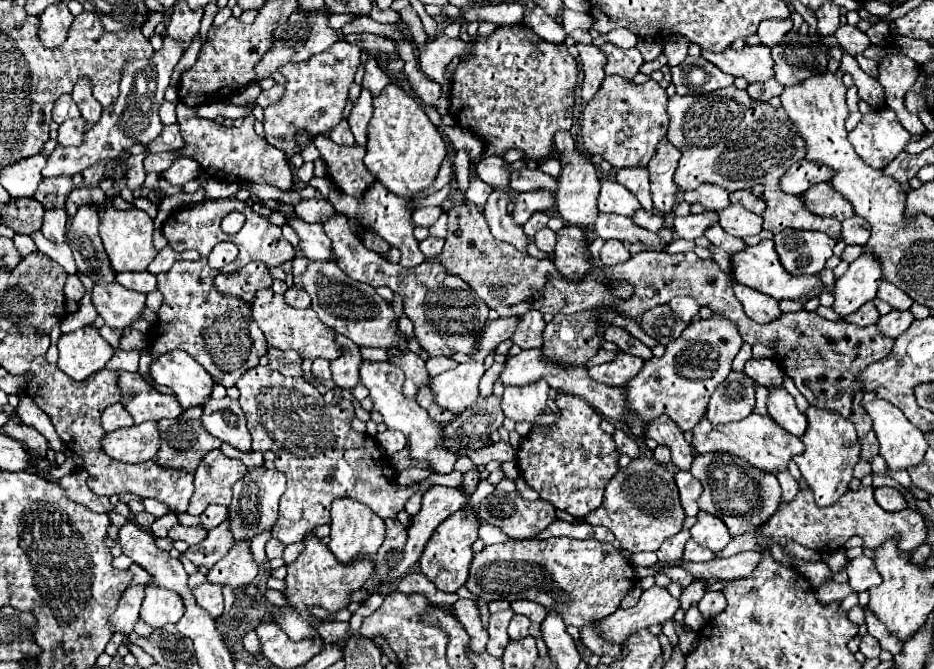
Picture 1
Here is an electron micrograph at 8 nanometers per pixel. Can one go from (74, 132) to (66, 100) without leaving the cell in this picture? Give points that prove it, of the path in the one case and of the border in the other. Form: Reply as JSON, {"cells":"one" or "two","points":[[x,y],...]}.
{"cells":"two","points":[[60,125],[63,124],[67,119],[78,119],[81,117]]}

